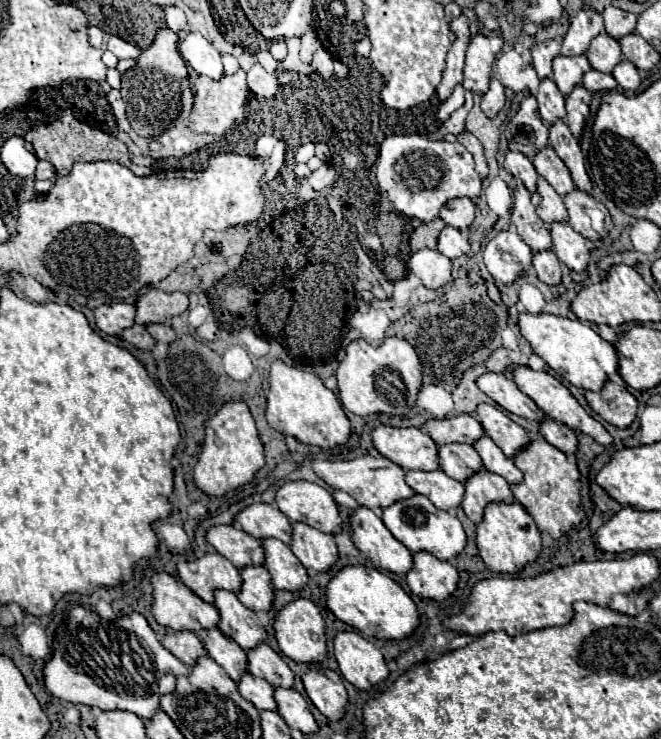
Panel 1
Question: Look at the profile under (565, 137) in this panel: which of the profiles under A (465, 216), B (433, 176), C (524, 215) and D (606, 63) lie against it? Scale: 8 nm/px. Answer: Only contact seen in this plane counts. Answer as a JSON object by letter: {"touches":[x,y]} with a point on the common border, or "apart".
{"A":"apart","B":"apart","C":"apart","D":"apart"}

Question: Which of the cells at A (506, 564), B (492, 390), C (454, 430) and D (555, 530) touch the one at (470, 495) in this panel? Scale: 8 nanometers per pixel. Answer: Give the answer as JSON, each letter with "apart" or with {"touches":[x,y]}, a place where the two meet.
{"A":{"touches":[493,501]},"B":"apart","C":"apart","D":{"touches":[511,492]}}

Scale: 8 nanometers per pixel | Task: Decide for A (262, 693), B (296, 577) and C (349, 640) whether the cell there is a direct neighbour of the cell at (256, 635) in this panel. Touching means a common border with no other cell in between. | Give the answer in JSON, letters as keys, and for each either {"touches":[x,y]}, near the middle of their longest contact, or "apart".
{"A":"apart","B":"apart","C":"apart"}

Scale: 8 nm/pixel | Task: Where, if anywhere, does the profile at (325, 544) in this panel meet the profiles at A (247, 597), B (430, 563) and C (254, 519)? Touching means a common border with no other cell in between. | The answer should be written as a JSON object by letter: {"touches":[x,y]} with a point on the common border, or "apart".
{"A":"apart","B":"apart","C":{"touches":[290,533]}}

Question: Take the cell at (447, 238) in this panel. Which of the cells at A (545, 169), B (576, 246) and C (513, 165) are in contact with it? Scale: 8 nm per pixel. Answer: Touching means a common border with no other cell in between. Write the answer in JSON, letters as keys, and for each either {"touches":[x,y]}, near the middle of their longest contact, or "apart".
{"A":"apart","B":"apart","C":"apart"}

